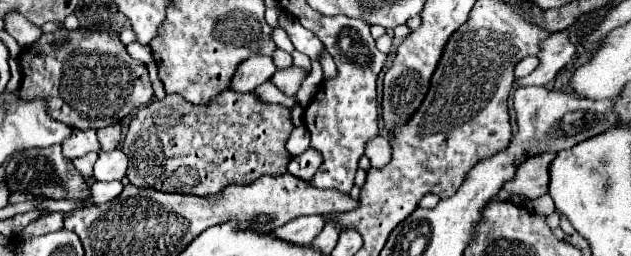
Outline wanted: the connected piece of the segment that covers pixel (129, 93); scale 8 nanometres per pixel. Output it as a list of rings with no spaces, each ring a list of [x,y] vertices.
[[[55,31],[41,37],[37,47],[21,49],[19,63],[23,71],[21,81],[21,99],[41,99],[47,107],[47,115],[61,123],[69,123],[75,129],[99,129],[109,123],[117,123],[127,117],[133,109],[149,103],[153,99],[153,87],[149,83],[147,67],[141,61],[135,61],[127,55],[123,43],[117,39],[117,33],[93,31],[81,35],[79,31]]]

